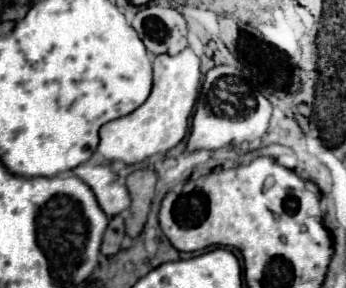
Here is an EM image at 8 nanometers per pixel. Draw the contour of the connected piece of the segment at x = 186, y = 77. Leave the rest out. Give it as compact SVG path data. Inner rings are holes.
M186 47L178 55L156 55L154 57L154 87L150 97L126 117L108 121L100 129L98 151L108 161L136 163L156 153L164 153L176 147L188 133L188 123L194 111L194 103L200 91L200 59Z

